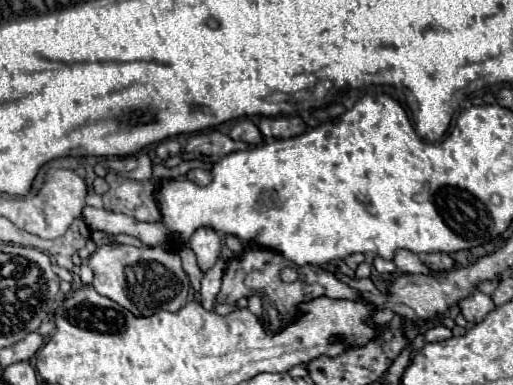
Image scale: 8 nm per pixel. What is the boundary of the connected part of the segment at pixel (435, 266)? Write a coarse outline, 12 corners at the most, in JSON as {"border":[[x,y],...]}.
{"border":[[424,254],[422,258],[432,272],[454,268],[448,254]]}

